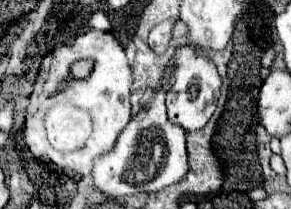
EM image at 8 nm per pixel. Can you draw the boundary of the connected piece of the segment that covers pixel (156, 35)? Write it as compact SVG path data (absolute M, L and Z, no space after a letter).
M172 18L168 20L168 22L158 24L158 26L150 32L150 36L148 36L148 44L150 44L150 48L154 48L158 54L164 54L166 48L168 48L168 44L170 44L172 28L174 28L174 24L176 24L178 20L179 18Z

